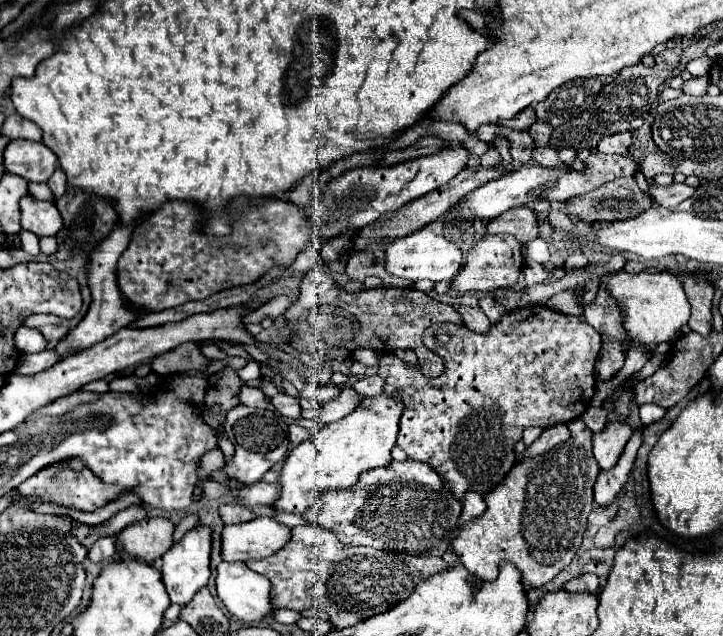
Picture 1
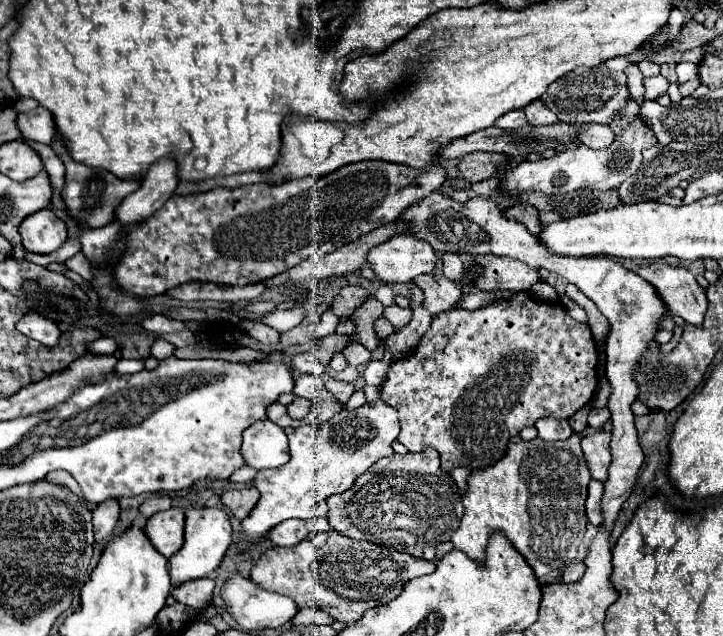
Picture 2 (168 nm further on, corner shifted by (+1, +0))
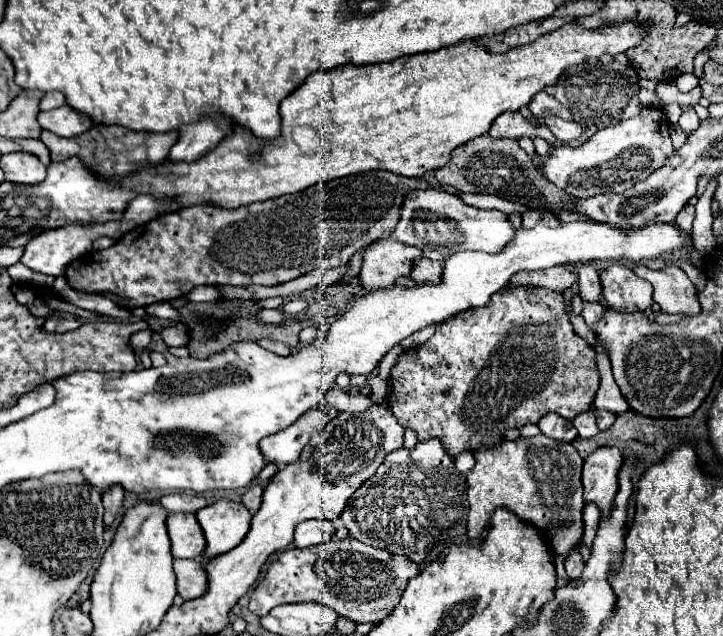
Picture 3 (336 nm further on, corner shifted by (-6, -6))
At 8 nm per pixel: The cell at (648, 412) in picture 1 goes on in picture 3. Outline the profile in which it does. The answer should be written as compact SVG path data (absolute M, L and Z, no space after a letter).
M593 347L595 349L595 361L597 361L597 369L599 369L599 375L601 375L601 387L597 391L597 397L595 397L595 407L597 409L605 409L605 411L611 411L611 413L623 413L629 409L627 401L623 399L615 379L613 379L613 373L611 373L611 365L609 365L609 355L601 351L601 347Z

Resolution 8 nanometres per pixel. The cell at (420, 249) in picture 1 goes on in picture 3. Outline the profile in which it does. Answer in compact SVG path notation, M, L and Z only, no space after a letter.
M395 237L375 241L363 251L363 265L359 273L361 287L373 291L395 285L397 277L411 273L417 257L421 257L417 247L405 245Z

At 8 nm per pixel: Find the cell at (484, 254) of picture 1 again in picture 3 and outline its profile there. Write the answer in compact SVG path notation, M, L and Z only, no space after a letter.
M551 267L543 271L519 271L511 277L509 287L519 287L519 285L533 285L533 287L547 287L551 291L565 291L575 283L573 271L569 267Z

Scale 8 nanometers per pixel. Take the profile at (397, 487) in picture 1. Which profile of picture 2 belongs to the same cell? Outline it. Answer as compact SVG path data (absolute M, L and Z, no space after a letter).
M426 447L422 453L394 453L380 459L356 479L352 489L330 495L328 509L326 519L336 533L430 561L436 559L438 543L450 541L464 513L460 489L440 469L438 453L432 447Z

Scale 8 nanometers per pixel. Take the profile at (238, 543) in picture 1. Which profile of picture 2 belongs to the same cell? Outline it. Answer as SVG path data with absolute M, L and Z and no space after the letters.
M286 519L284 523L276 525L274 529L268 531L266 541L272 547L292 547L300 543L308 533L308 525L302 519Z

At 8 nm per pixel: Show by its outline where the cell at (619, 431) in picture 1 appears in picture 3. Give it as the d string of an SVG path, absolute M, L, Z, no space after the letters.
M601 447L595 455L589 455L583 465L583 499L585 503L595 503L601 517L609 517L613 509L613 499L619 491L619 467L621 455L615 447Z

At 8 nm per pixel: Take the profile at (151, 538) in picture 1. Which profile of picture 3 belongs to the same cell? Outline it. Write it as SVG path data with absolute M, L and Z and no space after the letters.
M171 513L167 517L171 555L175 559L199 559L205 551L205 535L193 513Z

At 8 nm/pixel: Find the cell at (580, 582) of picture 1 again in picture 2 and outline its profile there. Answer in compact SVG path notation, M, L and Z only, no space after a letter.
M574 563L574 565L570 565L570 567L564 571L562 581L564 581L564 583L576 583L576 581L580 581L580 579L584 577L584 571L586 571L586 565L584 565L584 563Z

